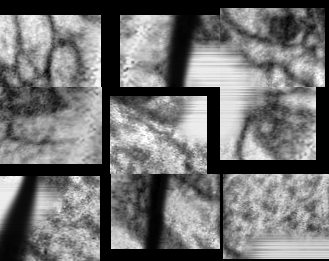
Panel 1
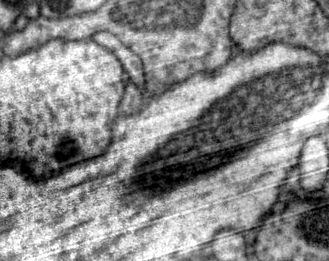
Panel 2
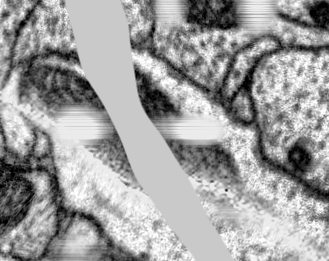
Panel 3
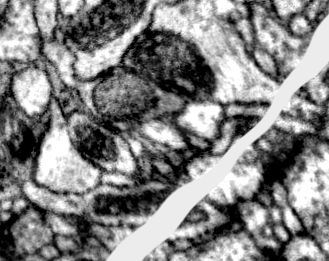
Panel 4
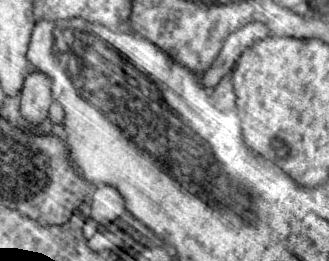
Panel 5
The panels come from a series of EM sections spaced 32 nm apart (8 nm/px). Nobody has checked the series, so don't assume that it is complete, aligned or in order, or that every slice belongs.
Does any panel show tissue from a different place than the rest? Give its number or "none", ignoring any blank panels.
4

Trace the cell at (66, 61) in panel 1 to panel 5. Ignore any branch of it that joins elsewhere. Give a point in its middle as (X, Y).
(36, 93)

